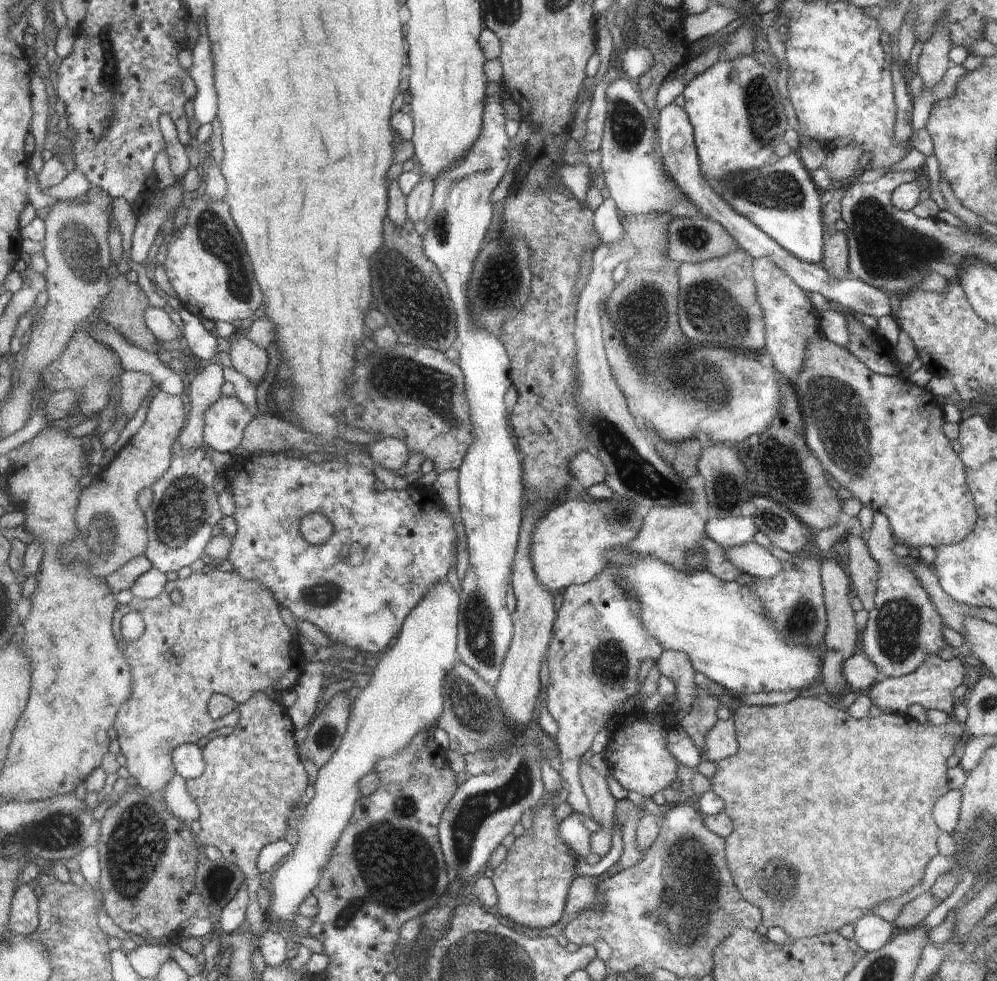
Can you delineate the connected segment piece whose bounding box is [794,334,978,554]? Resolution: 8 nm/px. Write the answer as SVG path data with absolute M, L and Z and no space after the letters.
M821 334L810 337L807 340L802 370L799 370L794 386L798 388L802 416L808 418L809 448L812 449L812 452L816 453L816 458L821 460L821 464L827 469L828 474L830 474L844 490L848 490L848 492L852 494L852 498L860 500L863 506L868 506L868 508L871 508L874 512L878 511L884 514L884 516L887 516L896 542L904 544L916 554L918 548L924 545L932 546L932 548L936 550L937 547L958 544L974 530L976 519L978 519L978 513L975 511L975 500L967 485L963 462L958 458L958 454L952 450L952 446L950 446L950 442L948 442L948 437L944 434L944 414L942 414L942 406L940 406L940 402L932 396L931 391L926 388L918 387L918 385L903 377L887 377L872 372L863 361L860 361L850 351L842 348L840 345L834 344Z

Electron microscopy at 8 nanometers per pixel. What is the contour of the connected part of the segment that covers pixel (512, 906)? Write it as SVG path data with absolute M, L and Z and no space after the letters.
M549 801L533 814L530 829L508 849L508 856L493 871L491 877L497 890L496 912L512 922L528 928L548 928L556 924L566 909L567 894L574 878L577 858L568 854L569 845L558 837L558 827L553 814L556 807Z

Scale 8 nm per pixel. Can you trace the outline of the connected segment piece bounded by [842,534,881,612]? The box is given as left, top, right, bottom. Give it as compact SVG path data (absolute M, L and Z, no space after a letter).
M855 534L846 536L842 552L848 556L851 590L853 595L862 602L863 609L870 612L875 606L875 595L878 594L880 564L868 554L868 544L862 542L862 536Z

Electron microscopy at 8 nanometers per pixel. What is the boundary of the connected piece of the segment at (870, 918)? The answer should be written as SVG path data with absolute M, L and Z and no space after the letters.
M870 913L855 923L852 940L867 953L882 948L895 932L892 922Z

